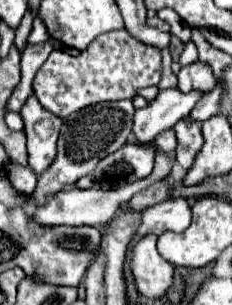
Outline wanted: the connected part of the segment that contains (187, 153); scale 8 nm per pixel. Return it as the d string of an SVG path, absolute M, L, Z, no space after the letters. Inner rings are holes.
M185 118L181 120L181 126L175 126L175 132L177 132L177 162L189 170L189 166L193 166L193 160L197 156L197 152L201 150L203 146L203 136L201 136L201 124L191 120L191 118Z

